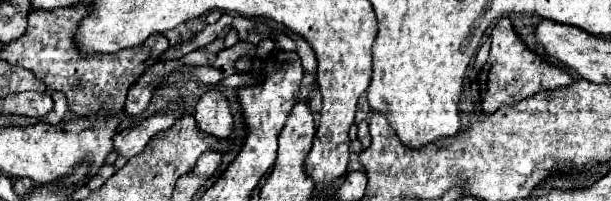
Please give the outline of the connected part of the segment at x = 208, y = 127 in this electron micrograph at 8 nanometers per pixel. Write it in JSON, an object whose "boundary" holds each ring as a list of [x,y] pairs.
{"boundary":[[[217,89],[207,91],[197,103],[195,121],[201,131],[217,137],[219,141],[227,139],[233,129],[233,117],[225,95]]]}

